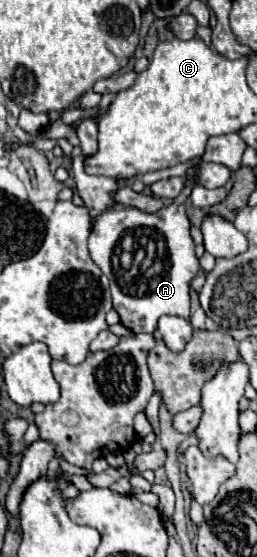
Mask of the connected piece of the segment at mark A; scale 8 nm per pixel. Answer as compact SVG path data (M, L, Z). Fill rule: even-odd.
M166 206L158 212L144 212L140 208L108 208L94 218L92 232L88 238L88 250L92 260L100 266L104 276L110 280L112 304L120 314L120 322L132 332L154 332L156 322L162 314L176 314L182 318L190 316L190 282L200 270L194 242L190 238L190 220L184 206Z

